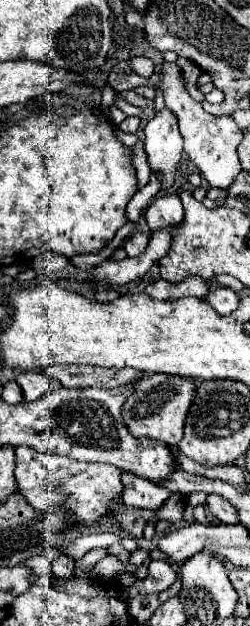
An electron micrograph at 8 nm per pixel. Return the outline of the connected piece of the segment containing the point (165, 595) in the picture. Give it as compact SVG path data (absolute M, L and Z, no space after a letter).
M178 563L174 565L174 567L177 567L178 569L177 580L169 589L162 591L159 594L159 599L161 603L164 603L165 601L167 601L180 591L181 589L180 569L182 566L183 563Z

